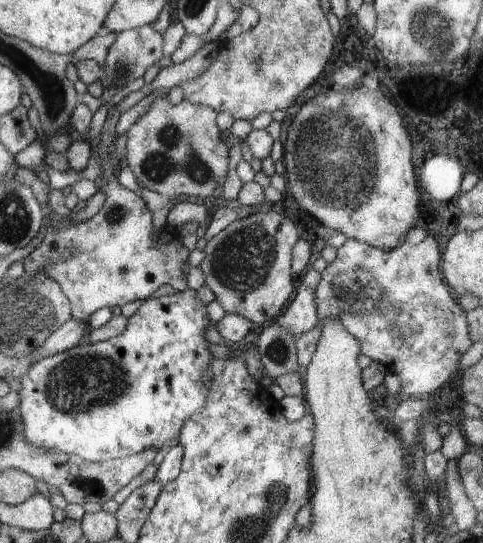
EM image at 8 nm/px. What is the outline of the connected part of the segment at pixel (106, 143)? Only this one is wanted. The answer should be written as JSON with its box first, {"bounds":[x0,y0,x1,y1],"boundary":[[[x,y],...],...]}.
{"bounds":[22,106,190,322],"boundary":[[[115,106],[109,109],[101,140],[98,146],[91,148],[91,155],[102,162],[102,172],[108,174],[98,182],[99,192],[106,194],[104,206],[89,220],[68,228],[56,230],[46,226],[46,234],[40,244],[22,259],[25,271],[43,273],[60,284],[70,302],[72,319],[78,322],[88,322],[102,308],[123,307],[136,300],[144,300],[164,284],[177,291],[187,288],[182,265],[189,262],[190,250],[174,233],[168,245],[159,244],[160,234],[154,236],[152,214],[147,204],[138,194],[122,187],[118,179],[109,176],[119,174],[122,168],[121,160],[110,152],[120,116]]]}

